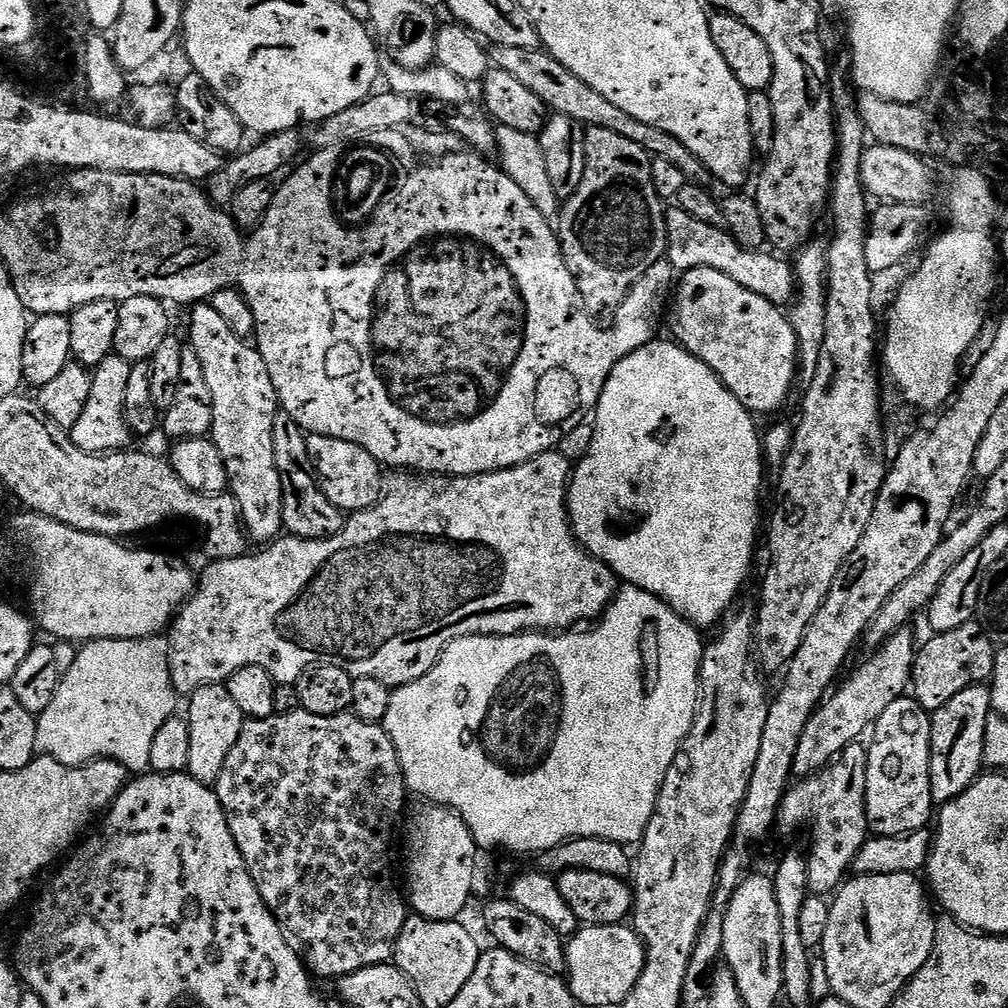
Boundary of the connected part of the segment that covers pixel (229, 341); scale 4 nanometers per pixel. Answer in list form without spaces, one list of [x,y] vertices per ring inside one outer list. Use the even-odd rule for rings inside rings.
[[[201,302],[191,309],[192,317],[188,320],[188,336],[186,335],[187,343],[198,354],[198,362],[202,362],[202,374],[206,374],[206,386],[210,386],[214,406],[210,439],[218,446],[224,459],[230,492],[236,497],[240,507],[240,519],[244,522],[245,533],[253,541],[272,542],[285,531],[284,487],[274,454],[274,424],[281,411],[280,399],[276,397],[274,382],[270,378],[270,370],[266,370],[266,362],[262,358],[260,349],[249,341],[248,345],[232,329],[231,322],[210,305],[211,303]]]

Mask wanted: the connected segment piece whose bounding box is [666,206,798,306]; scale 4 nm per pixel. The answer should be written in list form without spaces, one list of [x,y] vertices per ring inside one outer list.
[[[678,206],[667,209],[666,234],[666,260],[677,273],[683,274],[699,268],[718,270],[718,274],[734,278],[738,286],[746,286],[750,294],[758,294],[758,298],[766,298],[766,302],[777,306],[788,306],[793,303],[798,291],[798,281],[793,265],[784,261],[787,259],[768,250],[743,248],[725,229],[706,226],[706,222],[698,222],[698,218],[686,214],[686,210]]]

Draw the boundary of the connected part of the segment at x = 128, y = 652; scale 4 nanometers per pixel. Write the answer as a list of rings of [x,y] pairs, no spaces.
[[[159,635],[137,640],[89,640],[81,648],[84,649],[61,675],[54,702],[36,718],[39,751],[63,764],[87,766],[103,759],[116,760],[129,773],[147,773],[152,762],[154,738],[177,711],[178,693],[172,687],[167,639]]]

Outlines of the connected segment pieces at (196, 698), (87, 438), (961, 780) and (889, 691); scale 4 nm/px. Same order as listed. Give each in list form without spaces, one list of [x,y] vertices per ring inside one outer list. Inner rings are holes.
[[[219,684],[199,688],[192,693],[187,704],[186,719],[191,744],[187,771],[198,782],[216,786],[219,780],[221,783],[222,777],[229,767],[230,757],[236,751],[236,744],[240,741],[246,717],[242,714],[242,710],[238,710],[238,702],[234,702],[234,698],[230,698],[227,687]]]
[[[118,355],[107,356],[92,372],[90,402],[78,418],[78,426],[70,430],[72,441],[84,452],[107,454],[127,449],[130,429],[125,412],[127,410],[127,386],[130,383],[133,365]]]
[[[988,686],[967,688],[932,717],[932,795],[937,801],[956,800],[982,775],[985,767],[986,724],[994,715]]]
[[[905,626],[893,636],[888,637],[879,645],[877,652],[848,681],[835,689],[832,695],[825,699],[808,723],[798,744],[798,754],[794,754],[792,775],[796,778],[815,776],[833,763],[851,744],[861,739],[864,731],[871,729],[882,718],[884,711],[896,700],[909,691],[914,680],[916,662],[918,659],[918,643],[911,627]]]

